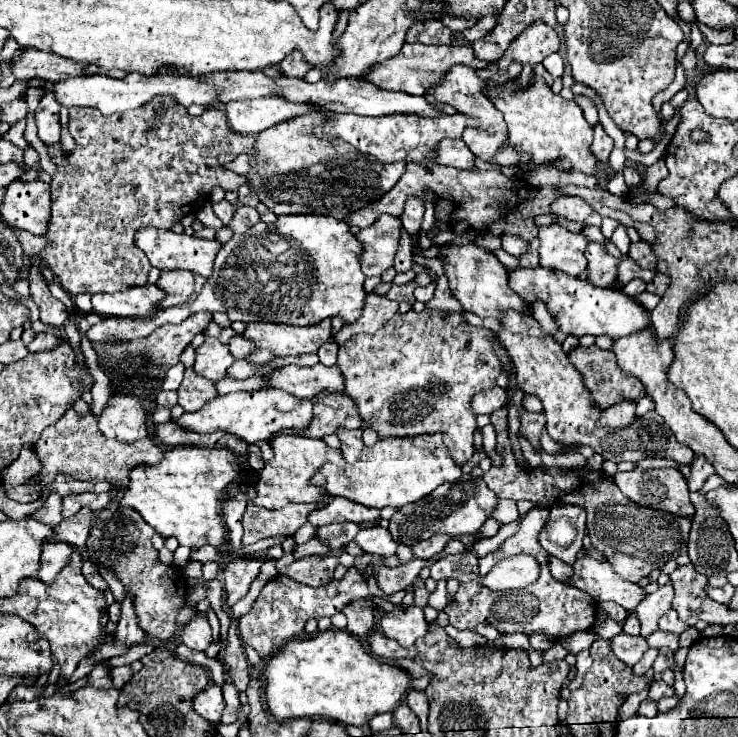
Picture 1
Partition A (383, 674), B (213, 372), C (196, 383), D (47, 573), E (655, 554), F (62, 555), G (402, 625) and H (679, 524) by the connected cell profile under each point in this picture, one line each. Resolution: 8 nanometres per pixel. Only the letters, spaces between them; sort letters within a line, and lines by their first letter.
A
B
C
D F
E H
G

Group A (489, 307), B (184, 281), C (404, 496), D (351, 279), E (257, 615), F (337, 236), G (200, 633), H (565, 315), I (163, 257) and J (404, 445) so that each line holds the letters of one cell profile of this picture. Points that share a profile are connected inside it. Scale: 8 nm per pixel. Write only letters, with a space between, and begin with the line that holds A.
A
B
C J
D F
E
G
H
I

